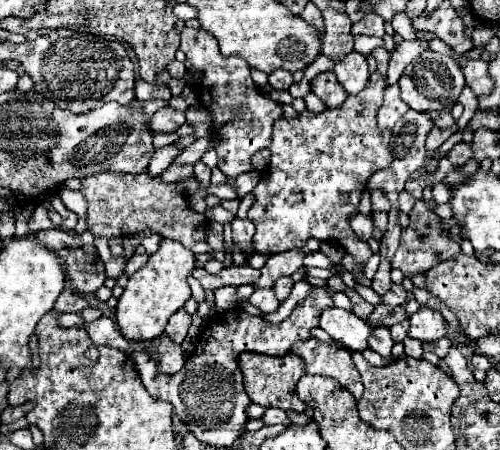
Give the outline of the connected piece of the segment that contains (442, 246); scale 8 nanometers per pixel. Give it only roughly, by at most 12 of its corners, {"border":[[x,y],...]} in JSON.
{"border":[[418,200],[392,268],[406,278],[458,252],[436,202]]}

